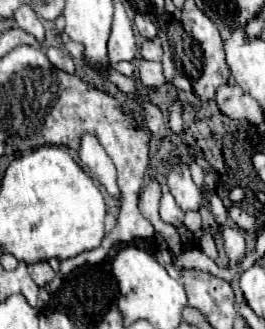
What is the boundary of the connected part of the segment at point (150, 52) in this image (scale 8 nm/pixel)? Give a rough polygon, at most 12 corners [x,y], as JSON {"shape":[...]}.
{"shape":[[145,40],[141,46],[143,60],[161,60],[161,44]]}

